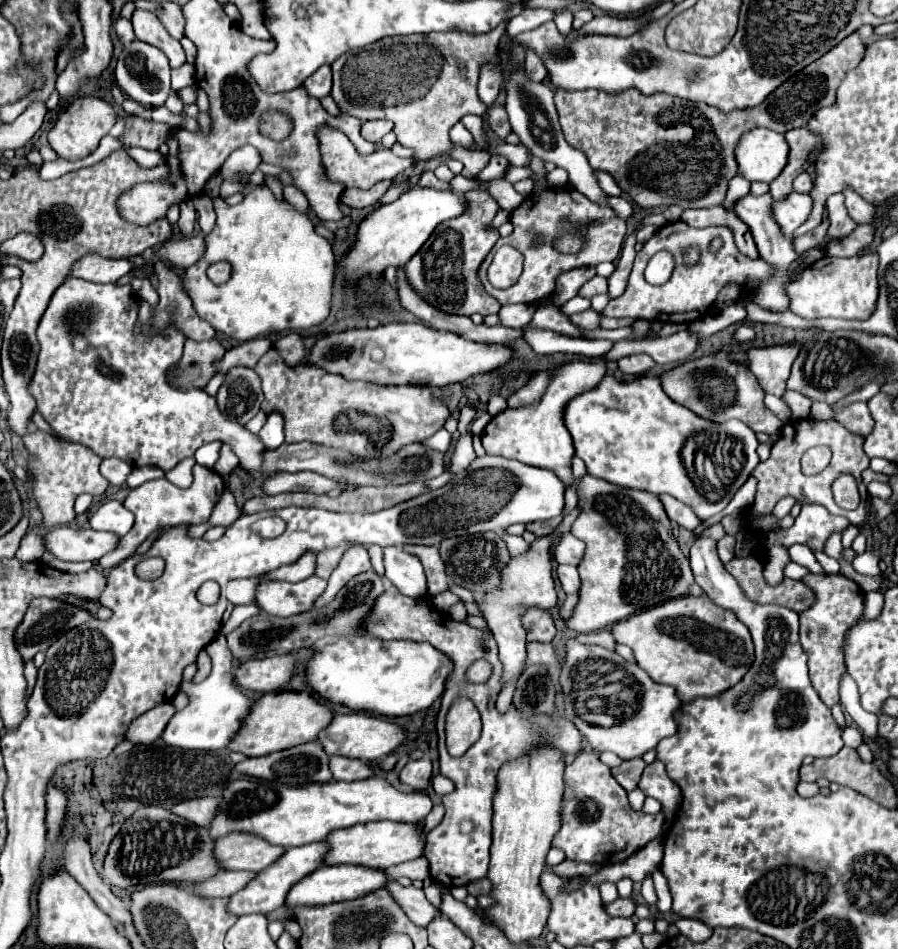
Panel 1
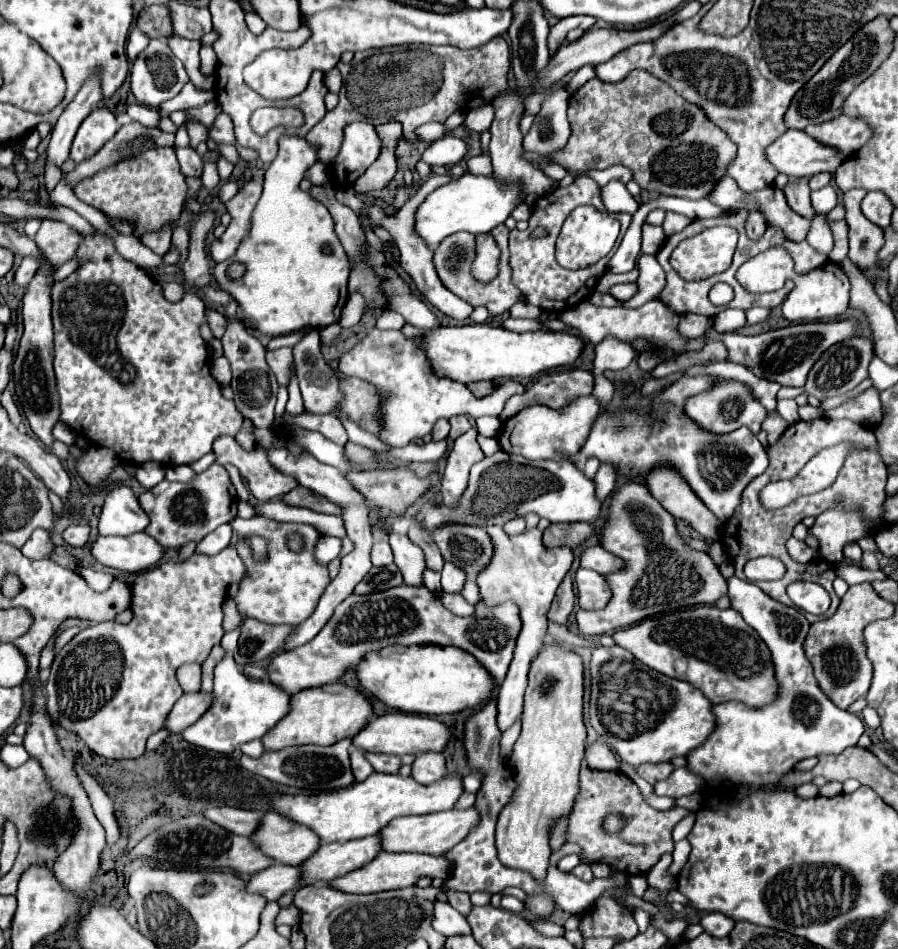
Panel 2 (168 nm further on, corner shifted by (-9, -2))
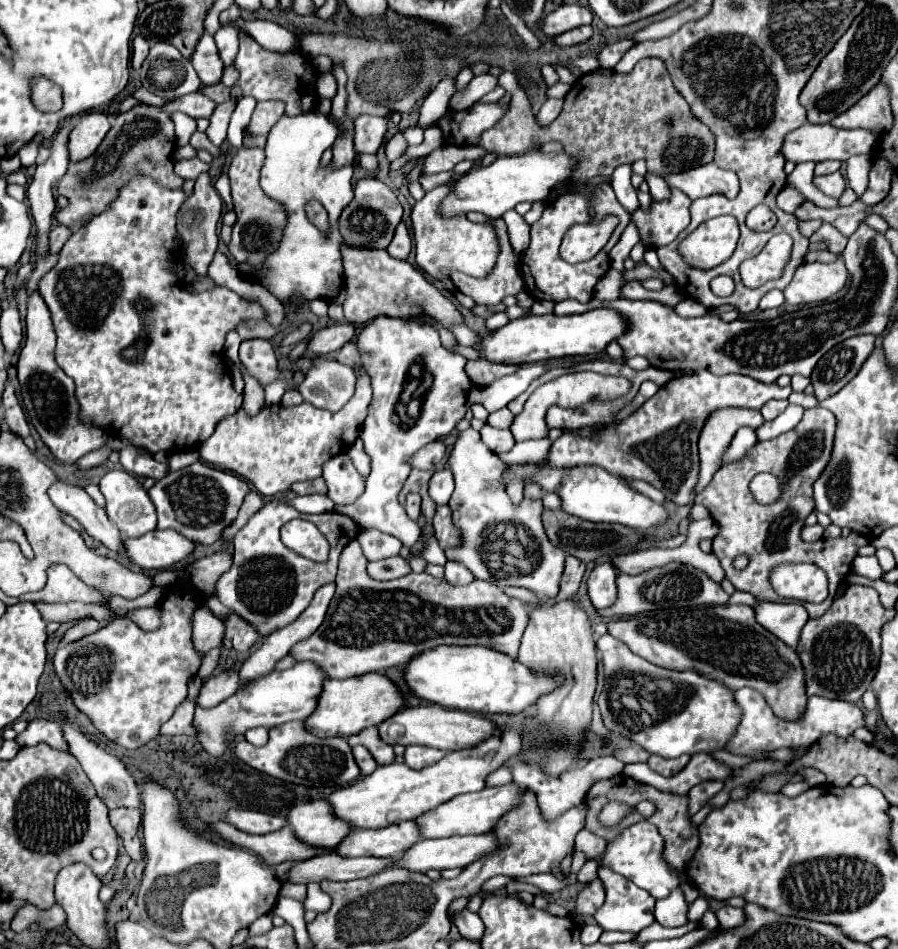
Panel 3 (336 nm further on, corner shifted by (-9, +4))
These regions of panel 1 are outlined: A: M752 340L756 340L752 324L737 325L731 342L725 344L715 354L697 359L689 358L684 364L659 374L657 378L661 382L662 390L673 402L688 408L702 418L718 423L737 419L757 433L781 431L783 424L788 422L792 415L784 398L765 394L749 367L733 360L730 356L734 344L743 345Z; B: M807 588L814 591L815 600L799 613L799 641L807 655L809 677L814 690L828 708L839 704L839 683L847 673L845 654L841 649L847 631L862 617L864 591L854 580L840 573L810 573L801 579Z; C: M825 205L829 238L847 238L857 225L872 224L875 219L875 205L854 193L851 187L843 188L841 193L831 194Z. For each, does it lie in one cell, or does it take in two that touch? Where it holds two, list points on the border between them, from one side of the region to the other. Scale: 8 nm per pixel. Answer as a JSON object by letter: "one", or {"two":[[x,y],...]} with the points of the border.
{"A":{"two":[[765,394],[763,396],[764,404],[783,423]]},"B":"one","C":{"two":[[841,193],[844,198],[843,203],[846,213],[856,225]]}}

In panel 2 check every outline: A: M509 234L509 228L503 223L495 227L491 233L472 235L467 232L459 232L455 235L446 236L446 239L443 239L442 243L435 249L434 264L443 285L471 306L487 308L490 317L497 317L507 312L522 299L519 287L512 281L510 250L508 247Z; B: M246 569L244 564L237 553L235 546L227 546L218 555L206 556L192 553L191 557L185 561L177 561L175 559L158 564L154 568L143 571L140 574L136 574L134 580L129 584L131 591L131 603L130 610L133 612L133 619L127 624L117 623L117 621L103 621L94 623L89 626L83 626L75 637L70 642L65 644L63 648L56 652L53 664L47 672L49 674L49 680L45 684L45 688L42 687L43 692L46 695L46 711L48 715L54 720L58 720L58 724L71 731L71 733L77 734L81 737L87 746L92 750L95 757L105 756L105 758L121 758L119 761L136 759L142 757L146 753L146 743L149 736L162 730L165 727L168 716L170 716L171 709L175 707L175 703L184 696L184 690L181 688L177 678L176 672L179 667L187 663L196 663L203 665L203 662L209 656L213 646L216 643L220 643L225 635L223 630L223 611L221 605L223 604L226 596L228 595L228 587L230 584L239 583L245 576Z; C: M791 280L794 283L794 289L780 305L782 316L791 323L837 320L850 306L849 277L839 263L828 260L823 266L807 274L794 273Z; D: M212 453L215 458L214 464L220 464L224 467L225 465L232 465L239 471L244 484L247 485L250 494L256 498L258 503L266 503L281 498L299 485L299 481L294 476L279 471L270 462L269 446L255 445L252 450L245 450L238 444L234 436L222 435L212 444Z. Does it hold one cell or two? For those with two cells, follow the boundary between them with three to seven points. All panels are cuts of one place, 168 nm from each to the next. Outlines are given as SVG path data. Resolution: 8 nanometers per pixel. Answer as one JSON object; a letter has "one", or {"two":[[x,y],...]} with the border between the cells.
{"A":{"two":[[489,233],[501,252],[498,274],[489,282],[479,282],[470,273],[476,235]]},"B":"one","C":"one","D":"one"}

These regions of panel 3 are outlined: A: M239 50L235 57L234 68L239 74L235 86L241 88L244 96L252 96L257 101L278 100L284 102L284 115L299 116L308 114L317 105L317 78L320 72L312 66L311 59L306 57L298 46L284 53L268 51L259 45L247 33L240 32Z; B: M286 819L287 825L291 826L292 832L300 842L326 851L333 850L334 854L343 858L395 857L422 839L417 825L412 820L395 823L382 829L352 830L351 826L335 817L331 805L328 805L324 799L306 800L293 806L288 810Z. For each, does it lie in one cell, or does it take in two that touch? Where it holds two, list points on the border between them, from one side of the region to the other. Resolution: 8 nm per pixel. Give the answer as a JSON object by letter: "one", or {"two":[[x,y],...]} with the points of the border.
{"A":"one","B":{"two":[[352,830],[342,840],[332,849]]}}

